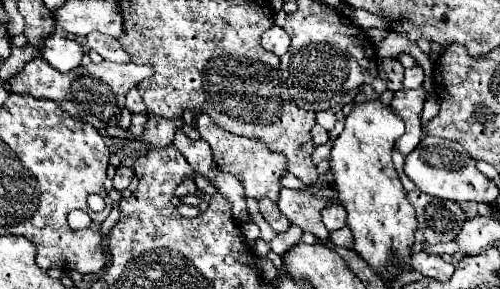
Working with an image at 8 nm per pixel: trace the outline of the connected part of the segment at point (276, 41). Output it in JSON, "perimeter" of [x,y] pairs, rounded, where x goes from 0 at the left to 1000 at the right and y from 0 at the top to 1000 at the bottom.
{"perimeter":[[[544,90],[528,125],[524,125],[524,166],[552,187],[552,194],[564,194],[580,159],[580,131],[576,118],[568,111],[568,97],[560,90]]]}

